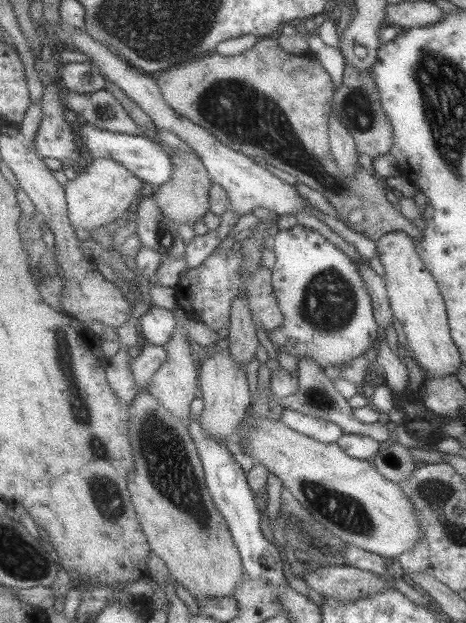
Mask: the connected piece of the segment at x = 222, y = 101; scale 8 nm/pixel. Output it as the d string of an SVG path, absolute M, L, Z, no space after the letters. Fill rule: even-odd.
M265 36L258 37L250 49L243 50L238 55L206 53L192 62L169 67L168 70L155 74L154 78L160 97L172 111L207 129L222 145L261 164L267 163L289 173L295 177L296 183L303 183L309 189L318 191L335 209L339 220L351 230L374 242L391 231L406 233L413 243L421 242L421 230L417 230L413 223L403 217L385 198L385 178L380 177L375 171L370 174L359 163L355 163L355 174L347 177L337 169L328 145L328 117L334 86L330 76L314 56L309 53L300 56L286 53L277 46L276 39ZM353 209L363 214L363 219L357 224L348 222L349 212Z

